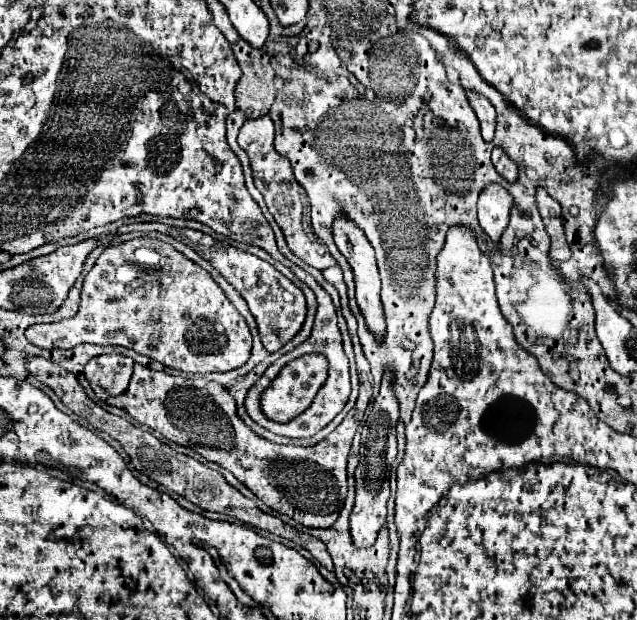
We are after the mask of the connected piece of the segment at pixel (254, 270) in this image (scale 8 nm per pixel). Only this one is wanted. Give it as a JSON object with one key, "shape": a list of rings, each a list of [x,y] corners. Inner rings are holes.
{"shape":[[[147,222],[147,224],[131,224],[131,226],[123,226],[117,230],[117,234],[125,234],[131,230],[141,230],[141,232],[163,232],[163,234],[177,234],[179,238],[185,240],[187,246],[191,246],[199,256],[203,256],[213,268],[217,268],[221,272],[221,276],[241,294],[241,298],[247,302],[257,328],[259,328],[259,336],[263,346],[267,348],[267,352],[277,352],[283,344],[287,344],[303,326],[305,314],[307,314],[307,306],[305,306],[305,296],[303,292],[291,282],[287,280],[279,270],[275,270],[271,264],[259,260],[253,254],[247,254],[243,250],[237,250],[235,246],[225,246],[219,240],[213,240],[211,236],[197,232],[197,230],[173,230],[165,224],[159,222]]]}

